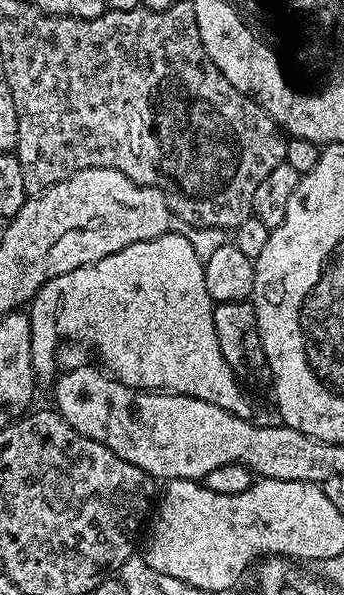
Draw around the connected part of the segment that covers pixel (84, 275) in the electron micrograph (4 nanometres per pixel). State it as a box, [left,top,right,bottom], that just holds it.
[29,233,284,427]

